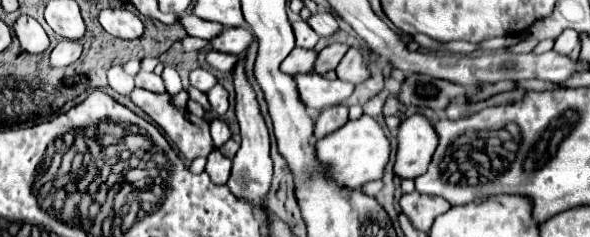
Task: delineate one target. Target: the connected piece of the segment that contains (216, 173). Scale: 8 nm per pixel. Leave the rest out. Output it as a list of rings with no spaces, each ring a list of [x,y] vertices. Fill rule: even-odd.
[[[217,149],[207,157],[207,173],[211,173],[211,181],[215,185],[227,185],[229,173],[231,173],[231,159],[223,157]]]

